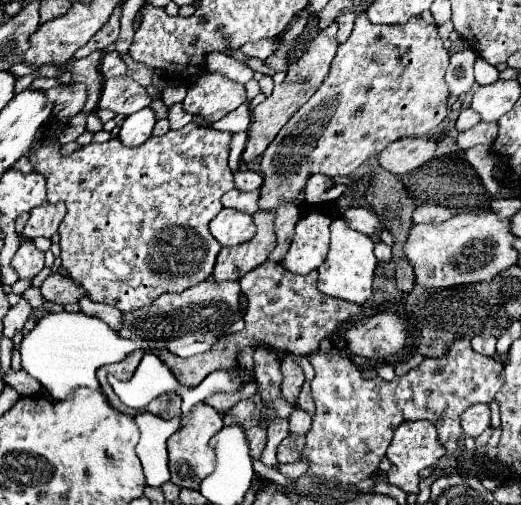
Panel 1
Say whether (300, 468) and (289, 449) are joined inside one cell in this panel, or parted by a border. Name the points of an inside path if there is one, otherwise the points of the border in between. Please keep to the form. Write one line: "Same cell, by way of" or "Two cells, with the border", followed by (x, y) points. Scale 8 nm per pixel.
Two cells, with the border (278, 465), (288, 465), (297, 462), (301, 459)

